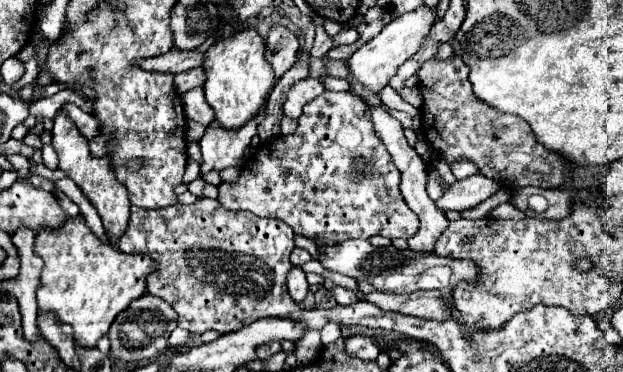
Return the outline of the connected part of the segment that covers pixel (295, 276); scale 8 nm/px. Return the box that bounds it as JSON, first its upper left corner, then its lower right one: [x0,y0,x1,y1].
[286,268,308,304]

